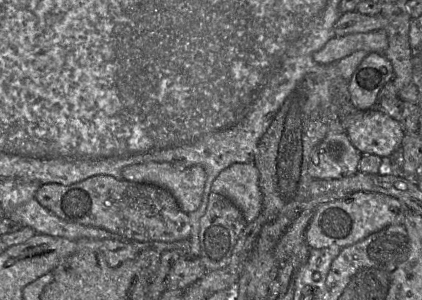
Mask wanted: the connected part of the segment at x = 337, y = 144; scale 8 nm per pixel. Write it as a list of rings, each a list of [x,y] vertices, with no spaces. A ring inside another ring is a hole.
[[[329,133],[312,152],[308,172],[314,179],[342,179],[358,172],[362,153],[353,146],[347,133]]]

